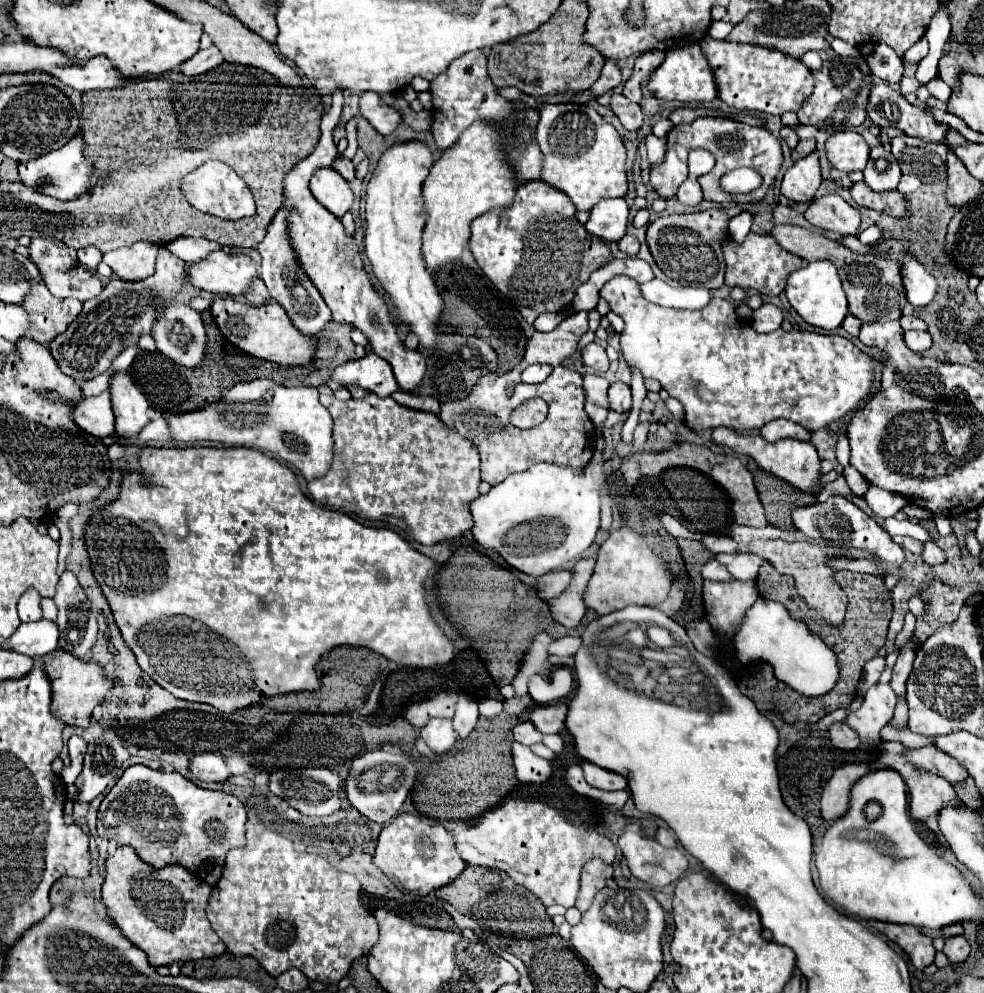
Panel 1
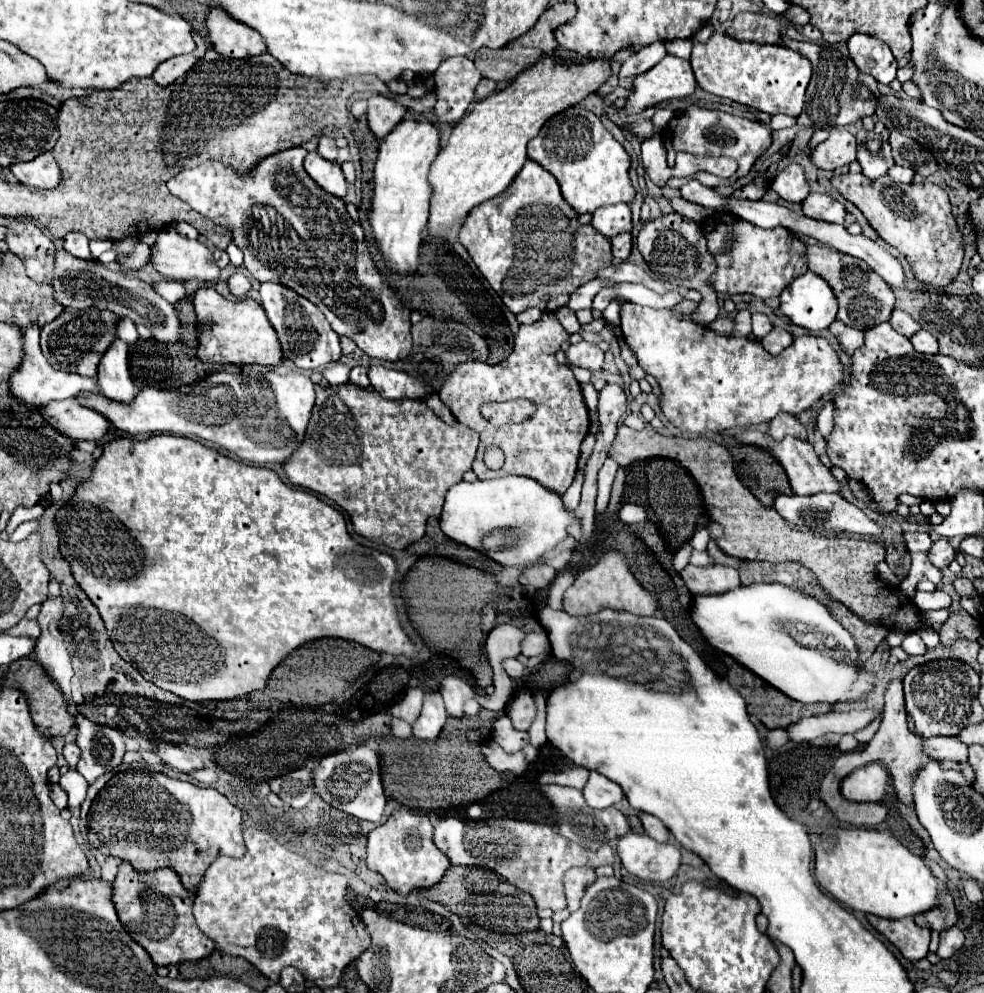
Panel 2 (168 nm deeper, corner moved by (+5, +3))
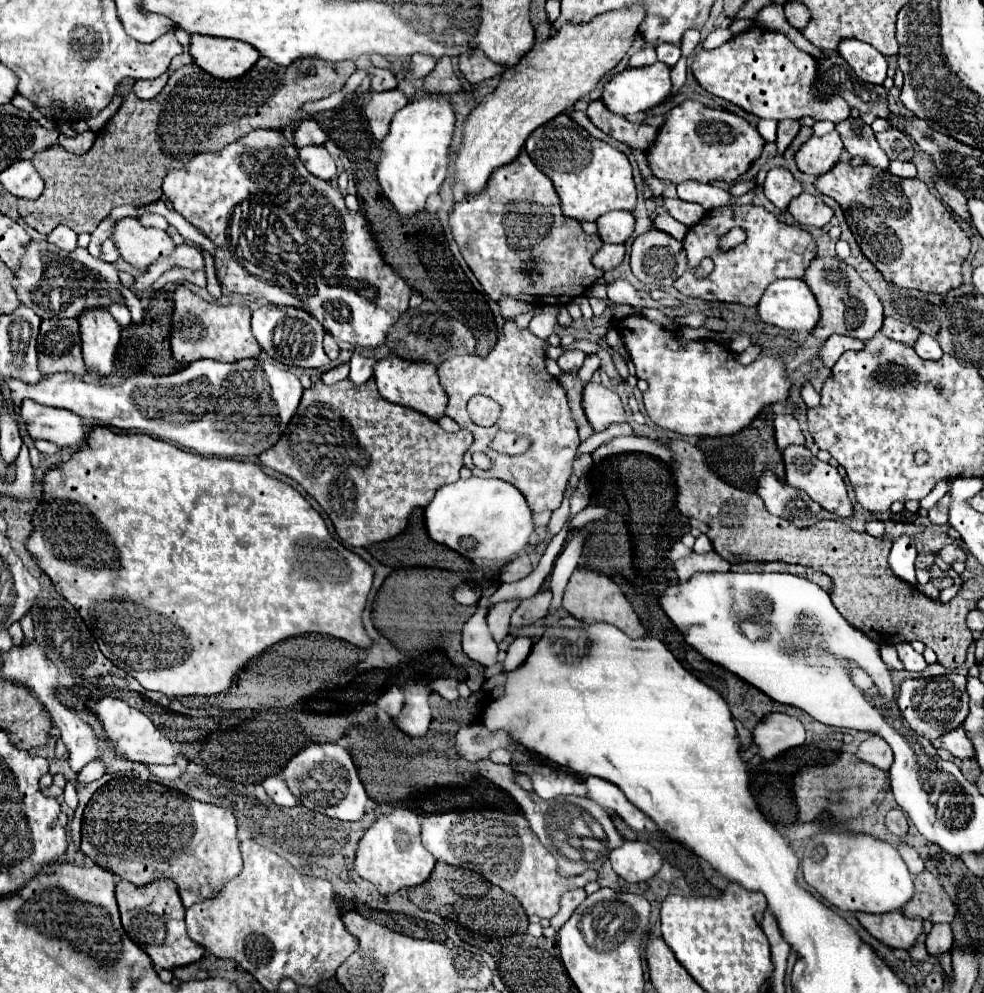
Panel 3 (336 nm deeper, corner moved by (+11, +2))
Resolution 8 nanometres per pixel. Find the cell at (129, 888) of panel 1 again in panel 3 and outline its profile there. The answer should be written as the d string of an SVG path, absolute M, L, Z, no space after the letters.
M120 880L116 884L116 898L122 916L122 926L130 940L138 944L154 962L154 970L172 970L178 966L192 964L204 956L204 948L196 944L184 926L184 906L178 896L176 884L170 880L156 880L142 888Z

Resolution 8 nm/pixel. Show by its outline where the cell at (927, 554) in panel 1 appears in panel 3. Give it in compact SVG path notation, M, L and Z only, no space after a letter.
M948 544L946 548L940 550L940 556L942 556L942 560L948 562L948 564L952 564L952 562L956 562L956 560L960 560L960 562L966 560L966 552L964 552L958 544Z

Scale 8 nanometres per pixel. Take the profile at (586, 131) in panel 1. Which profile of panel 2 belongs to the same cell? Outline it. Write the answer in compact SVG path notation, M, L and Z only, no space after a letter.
M578 105L556 113L542 125L538 135L528 143L528 159L558 179L564 199L576 213L592 213L610 203L630 203L636 195L628 177L628 153L592 111Z

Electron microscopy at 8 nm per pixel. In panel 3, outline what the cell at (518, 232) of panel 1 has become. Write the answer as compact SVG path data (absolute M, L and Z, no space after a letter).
M522 150L514 162L500 166L500 170L492 174L488 186L484 188L484 194L478 194L476 198L466 196L464 200L454 204L454 210L450 214L450 228L454 240L460 246L462 258L492 300L512 296L532 306L566 306L570 300L582 296L594 282L602 278L602 272L590 262L592 254L602 246L600 236L586 234L578 222L562 214L560 200L550 178L534 166L526 150Z

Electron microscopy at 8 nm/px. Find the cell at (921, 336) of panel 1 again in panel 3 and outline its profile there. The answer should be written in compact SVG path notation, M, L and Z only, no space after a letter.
M922 334L922 336L918 338L914 350L916 350L916 354L918 354L920 358L924 358L924 360L940 360L940 356L942 356L942 350L940 350L938 342L936 342L932 336L928 336L928 334Z

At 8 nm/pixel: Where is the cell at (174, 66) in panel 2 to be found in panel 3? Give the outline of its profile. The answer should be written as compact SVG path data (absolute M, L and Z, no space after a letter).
M162 74L160 78L154 78L154 80L138 80L134 84L134 94L138 98L142 98L142 100L150 100L150 98L154 98L162 90L166 80L168 80L168 74Z

